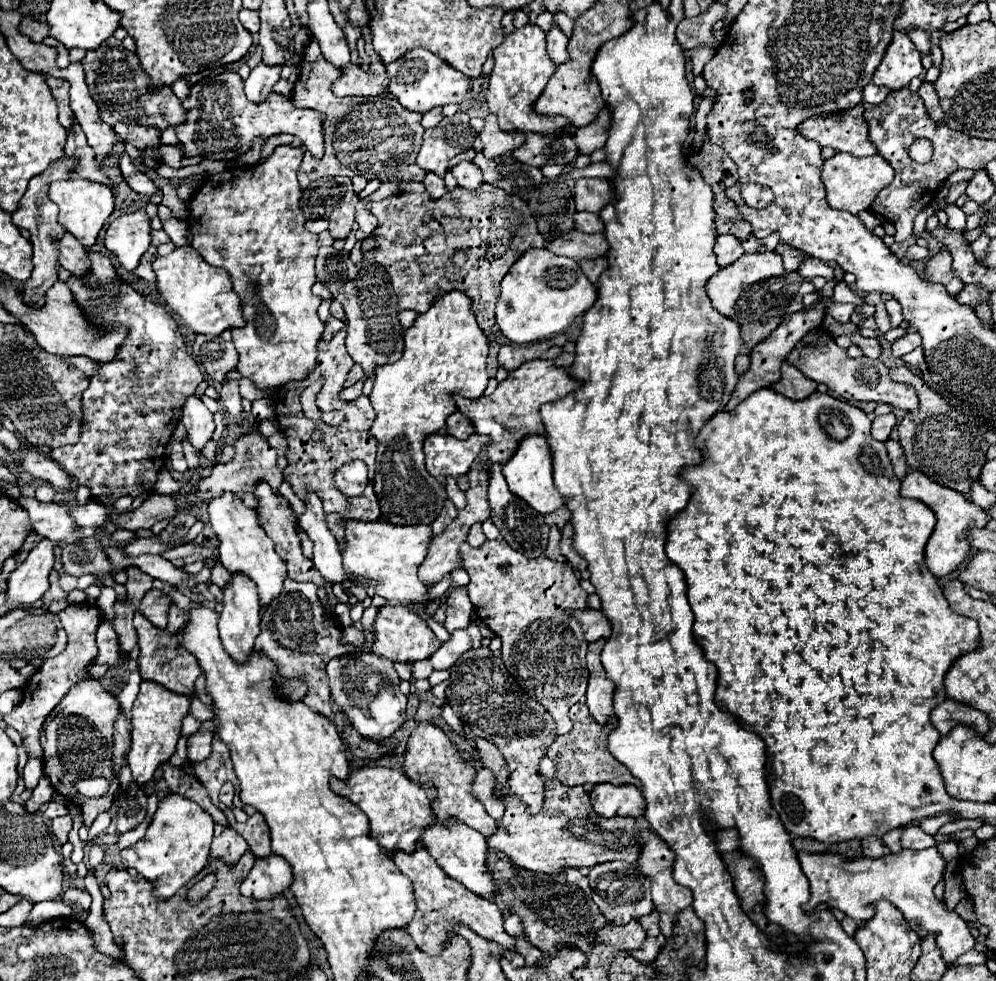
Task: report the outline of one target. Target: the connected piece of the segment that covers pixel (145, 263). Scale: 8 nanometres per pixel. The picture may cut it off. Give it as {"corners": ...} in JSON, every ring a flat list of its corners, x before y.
{"corners":[[154,249,146,251,146,253,142,255,142,259,140,259,140,265,134,269,136,277,140,277,140,279,144,279,144,281,148,281,148,283,154,283,154,281,156,281,156,279,154,279,154,271,152,271,152,261,154,261,154,259,156,259]]}

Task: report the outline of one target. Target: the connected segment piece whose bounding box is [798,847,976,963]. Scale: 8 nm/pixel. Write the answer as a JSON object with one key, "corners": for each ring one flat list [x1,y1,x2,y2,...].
{"corners":[[936,847,914,851,914,849,900,849,900,853,888,853,880,859,844,859,836,853,806,853,798,851,798,861,802,871,810,881,810,901,808,909,816,909,820,903,826,903,830,909,840,909,848,917,860,921,860,909,872,907,876,901,886,899,896,905,906,919,920,921,920,929,916,931,920,937,936,935,938,949,946,963,954,963,962,953,974,949,974,937,966,921,944,907,932,893,934,885,942,879,946,861,940,857]]}

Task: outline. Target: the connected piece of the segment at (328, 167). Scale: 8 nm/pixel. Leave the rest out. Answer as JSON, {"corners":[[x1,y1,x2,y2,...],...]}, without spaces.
{"corners":[[314,39,308,43,302,65,300,79,292,93,292,103,302,109,314,109,328,115,324,123,324,139,326,139,326,155,322,159,314,159,310,153,304,153,302,165,298,169,298,183,306,189,312,181,324,175,344,175,354,177,362,175,368,181,424,181,426,171,416,165,416,157,422,145,424,127,420,125,422,115,416,111,404,109,394,99,378,99,378,97,346,97,340,99,332,93,332,83,342,75,342,69,326,63,322,59,318,43]]}

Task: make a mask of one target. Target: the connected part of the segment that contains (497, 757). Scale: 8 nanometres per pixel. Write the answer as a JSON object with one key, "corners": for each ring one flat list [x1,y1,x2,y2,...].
{"corners":[[476,739,476,749,482,753,482,759,484,759,484,767,492,769,492,773,496,775,496,783,498,787,502,787,506,781,508,781,508,769,506,769,506,761,504,757,500,755,500,751,496,749,494,743,486,741,486,739]]}

